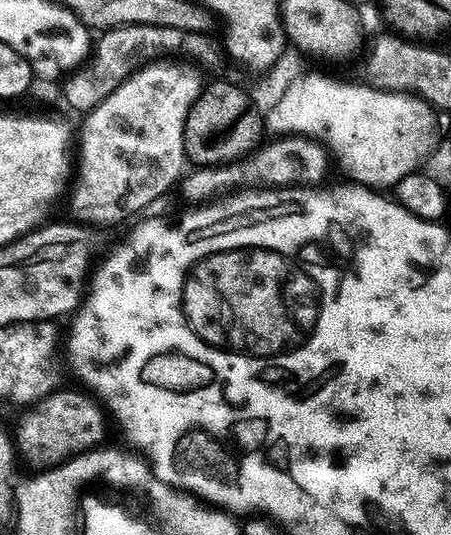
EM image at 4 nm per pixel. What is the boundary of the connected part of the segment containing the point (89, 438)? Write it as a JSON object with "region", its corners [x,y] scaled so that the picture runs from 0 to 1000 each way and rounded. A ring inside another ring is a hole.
{"region":[[[135,725],[58,768],[62,774],[42,789],[42,819],[38,811],[38,834],[49,847],[53,841],[89,856],[95,867],[129,867],[186,841],[213,839],[226,828],[220,824],[237,811],[231,761],[200,735],[175,729]]]}

